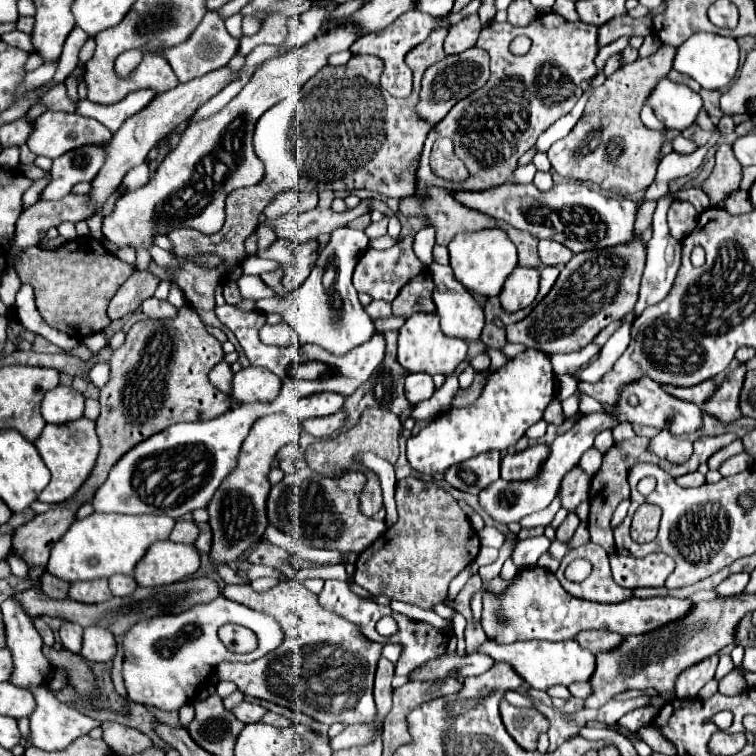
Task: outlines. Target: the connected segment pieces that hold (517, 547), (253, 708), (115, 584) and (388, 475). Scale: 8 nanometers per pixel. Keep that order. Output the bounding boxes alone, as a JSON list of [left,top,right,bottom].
[[509,535,551,569],[233,701,267,723],[109,575,137,597],[357,453,397,509]]

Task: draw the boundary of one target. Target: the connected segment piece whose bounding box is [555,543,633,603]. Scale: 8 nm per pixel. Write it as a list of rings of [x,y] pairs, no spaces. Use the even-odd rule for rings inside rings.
[[[587,543],[587,545],[581,545],[577,549],[571,549],[563,557],[561,567],[559,567],[559,571],[555,575],[561,581],[563,589],[567,589],[569,595],[585,599],[585,601],[595,601],[595,603],[623,603],[623,601],[627,601],[627,599],[633,597],[633,591],[625,591],[623,587],[617,587],[617,583],[613,583],[611,569],[609,569],[609,557],[595,543]],[[575,559],[587,559],[587,561],[591,561],[593,571],[589,575],[589,581],[573,583],[573,581],[565,579],[565,567],[571,561],[575,561]]]

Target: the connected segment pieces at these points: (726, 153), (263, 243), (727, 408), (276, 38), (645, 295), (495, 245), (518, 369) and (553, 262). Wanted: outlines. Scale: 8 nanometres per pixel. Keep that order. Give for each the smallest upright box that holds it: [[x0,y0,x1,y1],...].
[[701,145,743,205],[257,227,275,251],[705,365,745,425],[239,13,289,55],[635,199,681,319],[447,229,517,297],[406,349,553,475],[539,241,573,269]]

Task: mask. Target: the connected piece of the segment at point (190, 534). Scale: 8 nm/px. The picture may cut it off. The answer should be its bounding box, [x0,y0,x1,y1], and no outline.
[169,519,199,545]

